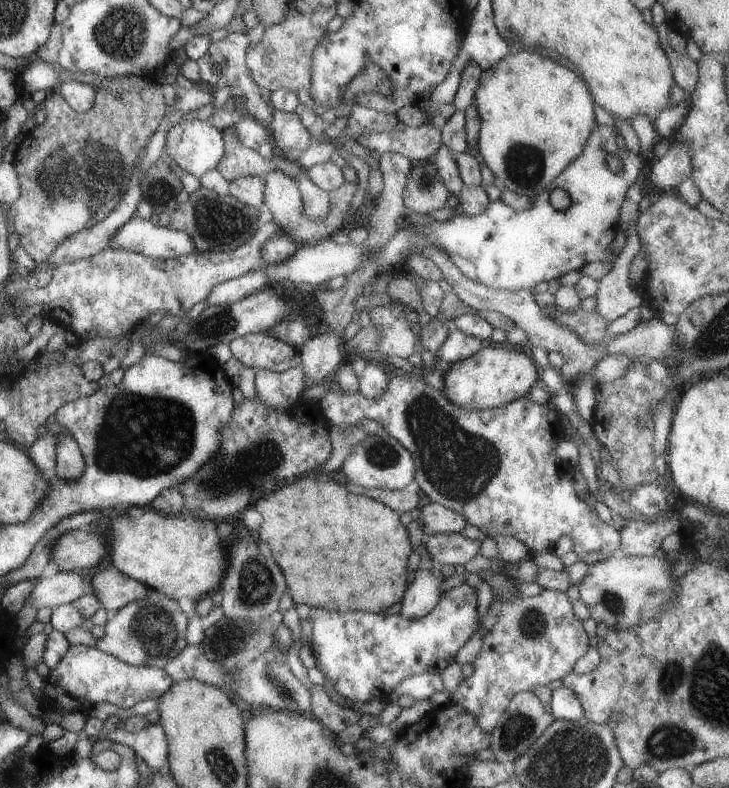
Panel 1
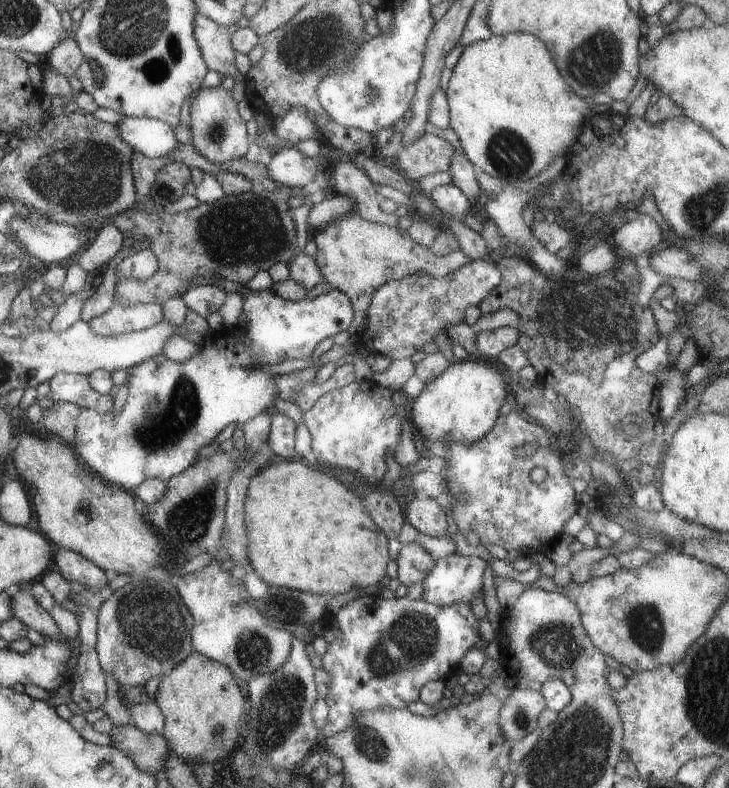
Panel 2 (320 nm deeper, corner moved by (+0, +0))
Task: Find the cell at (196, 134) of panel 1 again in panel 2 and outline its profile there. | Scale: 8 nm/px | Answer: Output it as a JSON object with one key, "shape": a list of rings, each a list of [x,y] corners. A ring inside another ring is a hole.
{"shape":[[[124,116],[115,126],[125,144],[149,158],[166,155],[183,139],[186,140],[185,133],[179,127],[149,117]]]}

